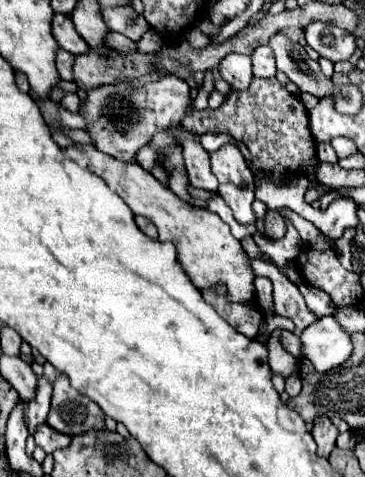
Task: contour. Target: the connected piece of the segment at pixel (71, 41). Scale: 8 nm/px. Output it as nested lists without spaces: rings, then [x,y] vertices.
[[[56,13],[54,21],[52,21],[52,31],[54,31],[54,37],[56,37],[58,45],[62,49],[66,49],[68,53],[72,53],[72,55],[88,53],[88,43],[76,33],[70,15]]]

